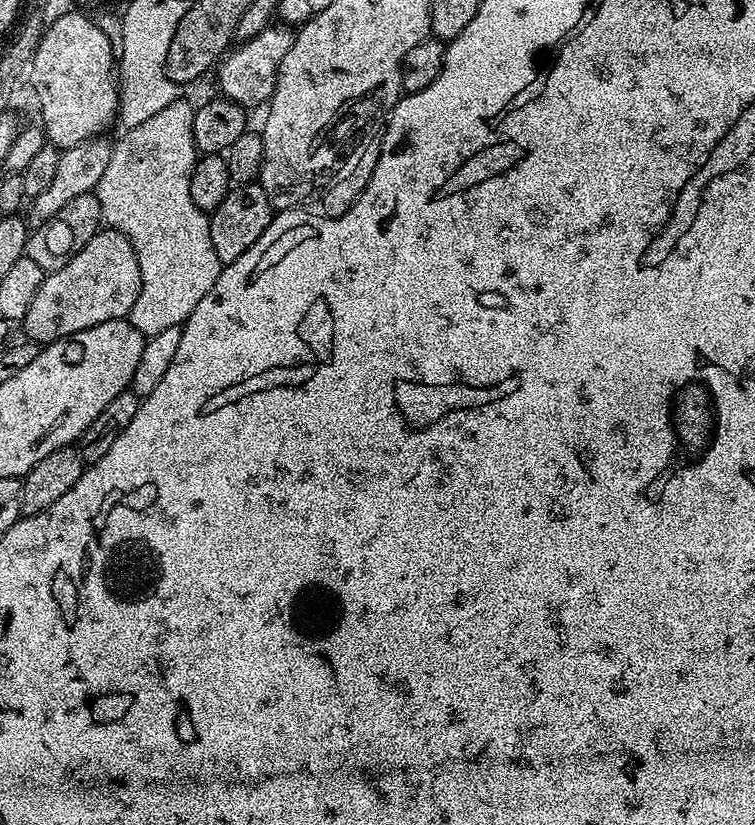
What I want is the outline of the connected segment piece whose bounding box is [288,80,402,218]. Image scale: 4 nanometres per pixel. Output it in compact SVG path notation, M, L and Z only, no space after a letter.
M380 80L380 84L364 88L360 96L348 96L348 100L340 100L340 104L336 104L336 112L332 112L332 116L328 116L328 120L316 128L316 136L312 136L312 144L308 144L308 164L300 164L300 176L288 184L288 192L300 192L300 196L308 196L308 200L292 200L292 210L329 218L352 211L353 202L360 199L362 190L367 188L368 180L376 171L384 124L386 128L392 109L399 105L401 99L400 80L392 80L392 84L388 84L388 80Z

